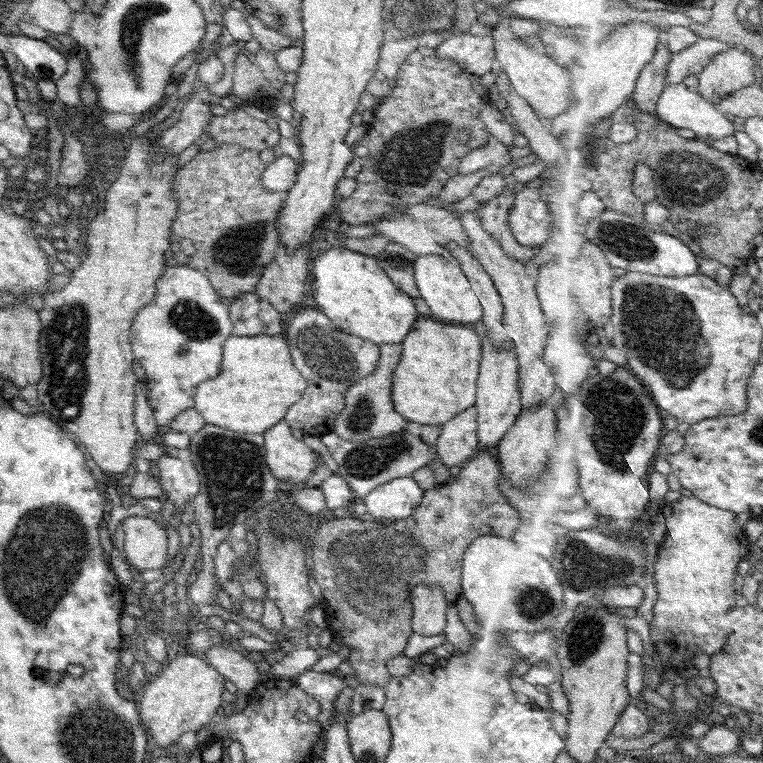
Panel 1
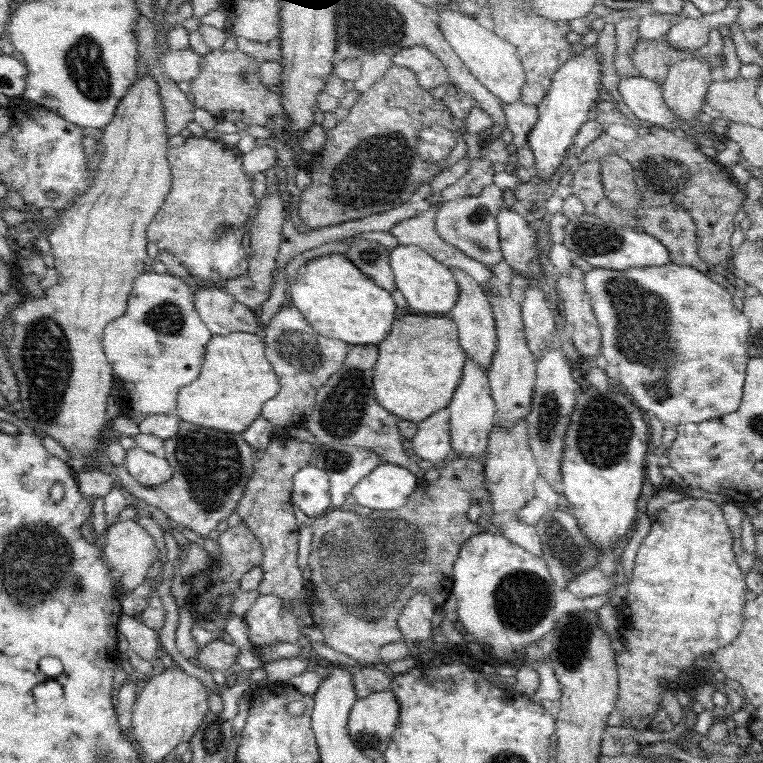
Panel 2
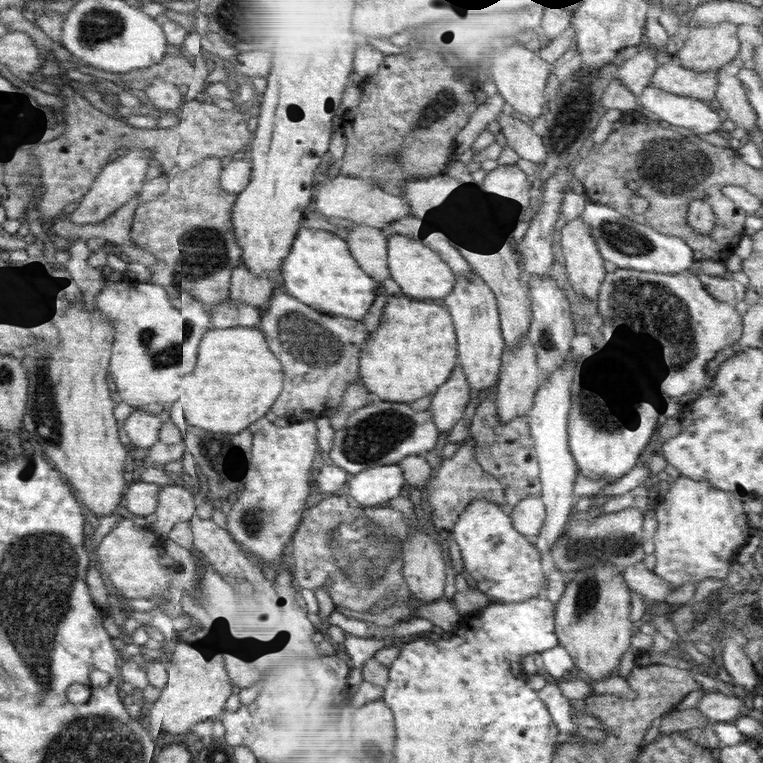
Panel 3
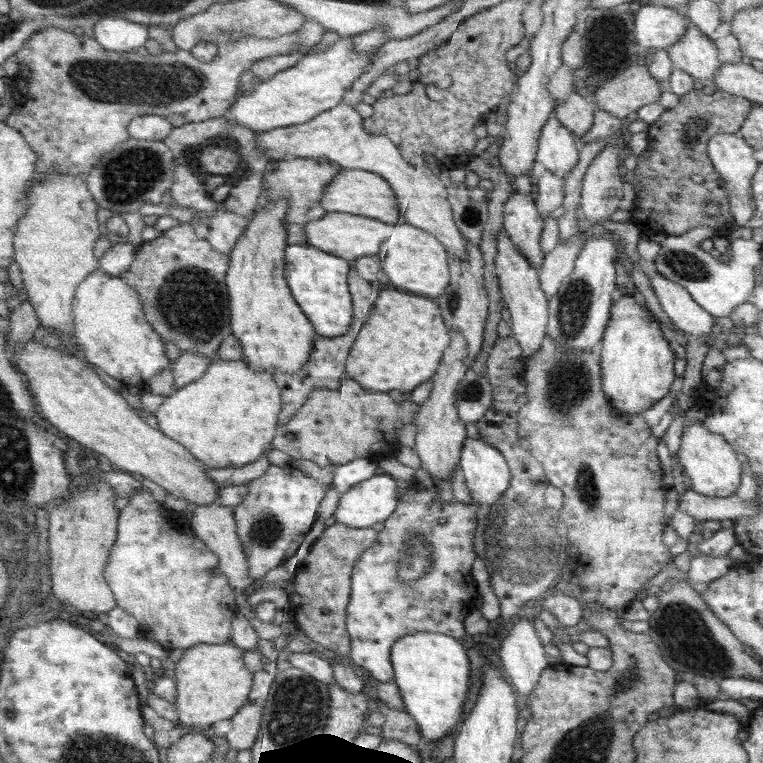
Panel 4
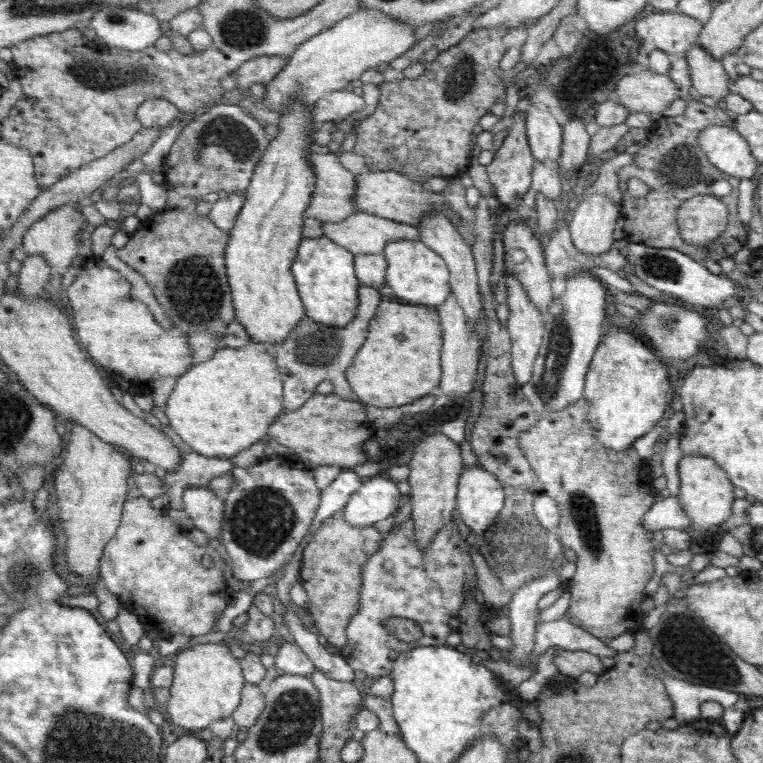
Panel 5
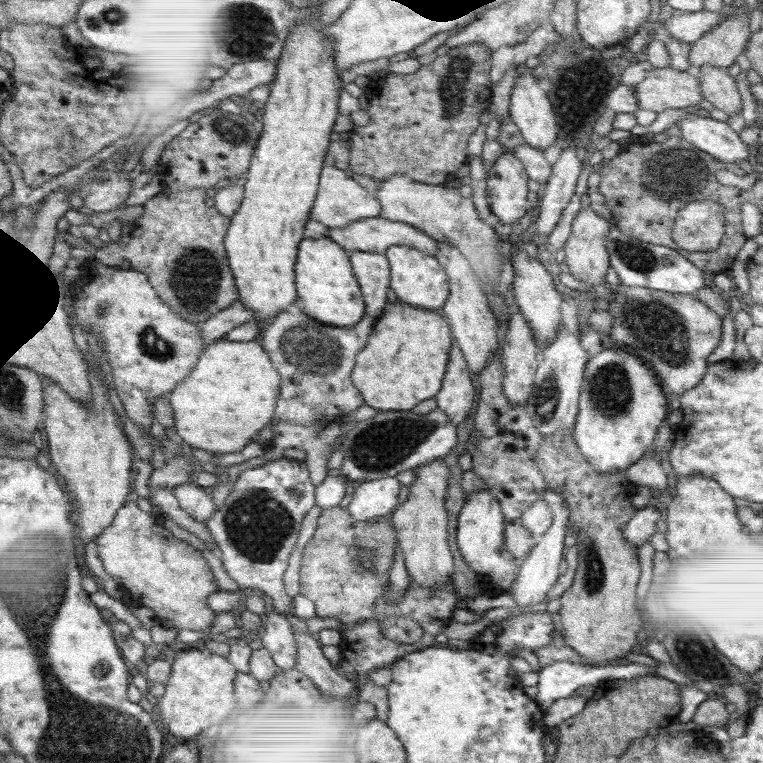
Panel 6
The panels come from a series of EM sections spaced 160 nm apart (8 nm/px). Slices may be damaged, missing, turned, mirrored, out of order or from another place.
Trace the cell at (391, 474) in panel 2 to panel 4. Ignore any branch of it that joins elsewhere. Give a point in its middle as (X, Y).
(372, 502)

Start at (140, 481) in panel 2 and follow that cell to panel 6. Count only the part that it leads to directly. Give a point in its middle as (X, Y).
(196, 501)

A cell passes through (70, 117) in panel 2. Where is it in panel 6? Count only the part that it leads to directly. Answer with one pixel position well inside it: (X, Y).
(124, 24)

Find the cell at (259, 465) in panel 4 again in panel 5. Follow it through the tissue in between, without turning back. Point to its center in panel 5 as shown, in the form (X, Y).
(197, 471)

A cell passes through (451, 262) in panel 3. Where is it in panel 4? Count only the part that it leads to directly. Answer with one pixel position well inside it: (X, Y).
(347, 236)

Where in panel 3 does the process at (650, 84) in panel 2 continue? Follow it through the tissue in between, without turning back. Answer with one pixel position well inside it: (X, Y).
(688, 113)

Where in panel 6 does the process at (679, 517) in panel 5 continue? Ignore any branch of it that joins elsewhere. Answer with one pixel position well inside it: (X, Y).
(637, 532)

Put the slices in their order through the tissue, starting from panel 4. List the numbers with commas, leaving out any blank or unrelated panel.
4, 5, 6, 3, 1, 2

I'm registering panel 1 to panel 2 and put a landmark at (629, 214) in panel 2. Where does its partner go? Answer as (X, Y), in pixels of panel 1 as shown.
(650, 214)

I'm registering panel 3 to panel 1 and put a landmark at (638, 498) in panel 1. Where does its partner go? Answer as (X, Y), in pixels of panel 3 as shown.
(623, 475)

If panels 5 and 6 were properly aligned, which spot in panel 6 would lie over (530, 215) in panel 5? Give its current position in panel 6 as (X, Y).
(530, 215)

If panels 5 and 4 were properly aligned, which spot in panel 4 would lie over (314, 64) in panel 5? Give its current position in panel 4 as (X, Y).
(312, 71)

